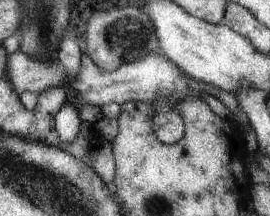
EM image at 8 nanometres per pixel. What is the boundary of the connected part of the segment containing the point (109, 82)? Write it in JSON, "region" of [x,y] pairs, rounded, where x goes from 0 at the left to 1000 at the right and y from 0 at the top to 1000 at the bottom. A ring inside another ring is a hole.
{"region":[[[319,245],[300,264],[300,315],[281,343],[274,370],[244,384],[281,444],[278,472],[248,458],[289,514],[304,495],[326,486],[356,486],[378,495],[407,472],[430,472],[452,486],[470,468],[537,468],[567,477],[578,454],[593,444],[637,449],[637,468],[674,468],[689,444],[733,444],[733,421],[693,412],[696,370],[689,338],[678,333],[652,296],[637,292],[615,259],[589,259],[585,250],[548,250],[522,264],[515,278],[452,296],[422,329],[374,324],[348,287],[344,273]]]}

